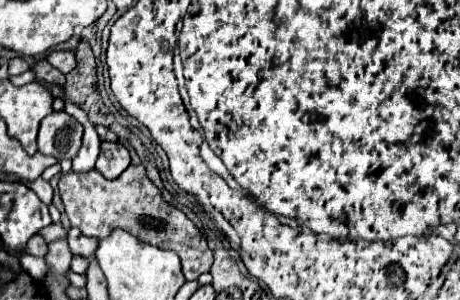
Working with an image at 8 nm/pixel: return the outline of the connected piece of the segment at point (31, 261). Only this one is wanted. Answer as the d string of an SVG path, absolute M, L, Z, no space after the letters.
M25 254L20 257L20 263L22 268L24 268L34 280L40 280L48 273L48 266L44 258Z

